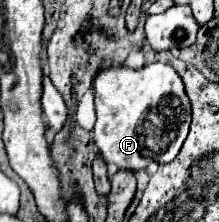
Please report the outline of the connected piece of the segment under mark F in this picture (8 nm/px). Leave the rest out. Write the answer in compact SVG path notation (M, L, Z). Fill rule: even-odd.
M149 63L141 69L109 67L97 73L95 81L95 111L97 121L93 139L101 157L119 169L145 169L159 153L167 151L177 141L177 153L187 137L191 123L191 103L185 95L183 81L167 63Z

